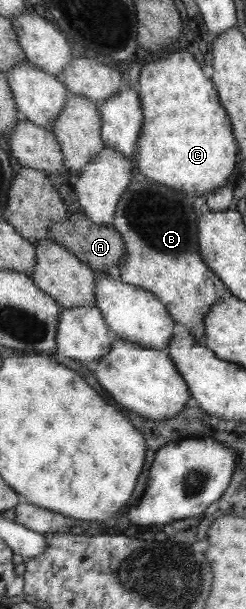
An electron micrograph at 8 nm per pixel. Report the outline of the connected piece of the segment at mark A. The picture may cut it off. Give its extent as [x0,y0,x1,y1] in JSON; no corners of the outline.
[48,211,127,273]

